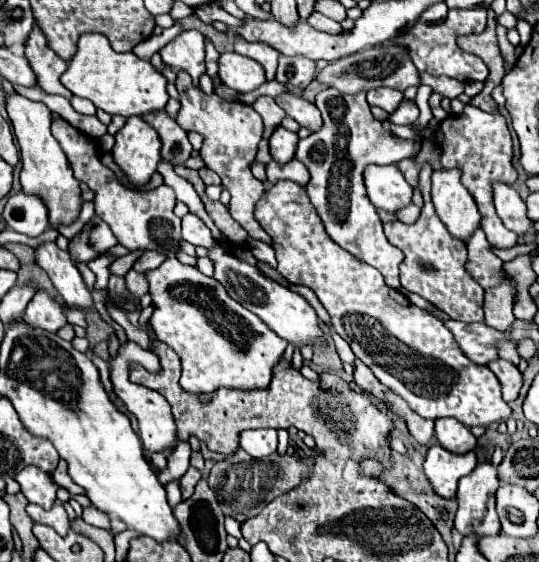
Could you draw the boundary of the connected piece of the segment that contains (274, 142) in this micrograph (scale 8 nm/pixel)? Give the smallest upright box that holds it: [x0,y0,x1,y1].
[269,126,299,164]

